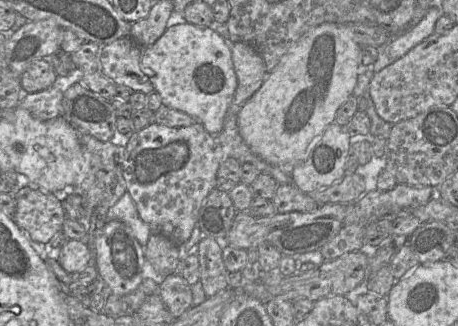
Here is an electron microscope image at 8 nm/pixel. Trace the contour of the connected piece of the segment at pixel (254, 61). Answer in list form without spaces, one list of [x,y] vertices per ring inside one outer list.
[[[233,43],[231,55],[237,87],[230,105],[234,103],[235,106],[243,106],[262,86],[266,78],[266,67],[259,52],[247,43]]]

